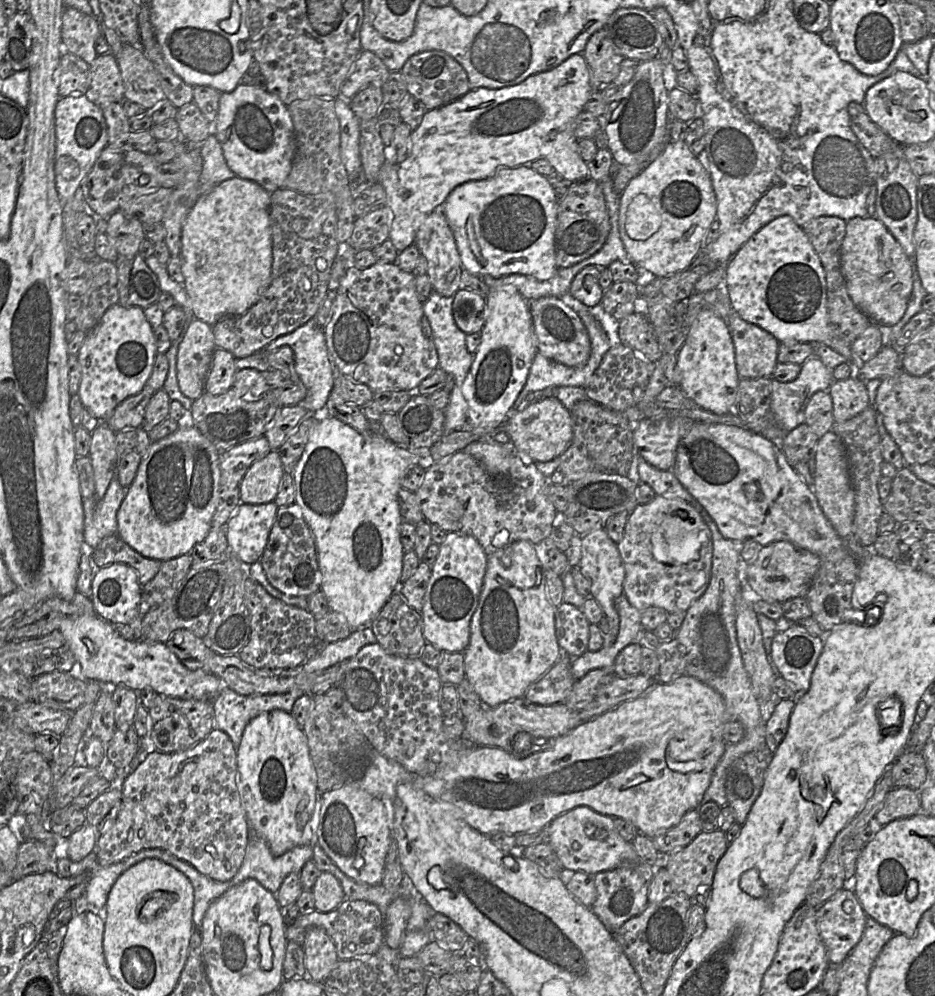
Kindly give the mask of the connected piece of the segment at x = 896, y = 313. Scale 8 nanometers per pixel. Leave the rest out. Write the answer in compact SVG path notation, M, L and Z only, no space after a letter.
M854 217L846 221L841 246L842 274L852 302L874 324L892 327L904 315L913 286L911 261L877 217Z

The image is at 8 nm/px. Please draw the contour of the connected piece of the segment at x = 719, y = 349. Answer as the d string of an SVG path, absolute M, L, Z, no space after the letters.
M703 309L691 324L687 338L676 354L678 387L692 403L717 415L734 412L740 377L735 350L727 323L712 309Z

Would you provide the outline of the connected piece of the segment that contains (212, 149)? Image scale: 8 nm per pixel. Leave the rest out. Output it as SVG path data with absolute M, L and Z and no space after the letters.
M209 135L200 144L200 151L203 159L200 183L218 185L236 176L227 166L221 145L215 136Z

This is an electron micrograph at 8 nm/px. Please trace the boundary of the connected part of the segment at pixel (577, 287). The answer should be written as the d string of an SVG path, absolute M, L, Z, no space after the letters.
M588 265L579 271L571 282L568 293L587 307L601 303L603 289L599 285L601 268Z

